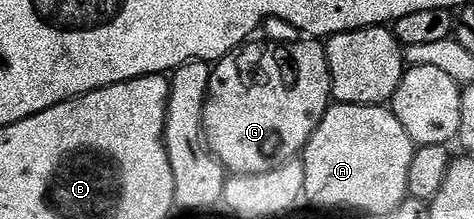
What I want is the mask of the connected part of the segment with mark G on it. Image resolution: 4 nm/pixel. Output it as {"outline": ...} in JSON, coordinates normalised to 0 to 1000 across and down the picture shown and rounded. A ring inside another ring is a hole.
{"outline":[[[525,183],[500,228],[489,228],[477,260],[464,269],[445,306],[447,342],[439,388],[439,434],[430,461],[430,603],[428,635],[439,658],[439,680],[447,689],[454,721],[466,740],[475,781],[492,799],[502,795],[551,795],[563,776],[576,776],[582,758],[597,758],[599,744],[618,735],[650,662],[650,644],[662,621],[671,566],[684,543],[684,521],[692,507],[696,470],[703,461],[700,370],[696,365],[696,311],[692,306],[692,260],[684,233],[684,210],[667,183],[633,183],[641,192],[608,192],[597,210],[591,192],[540,192]]]}

